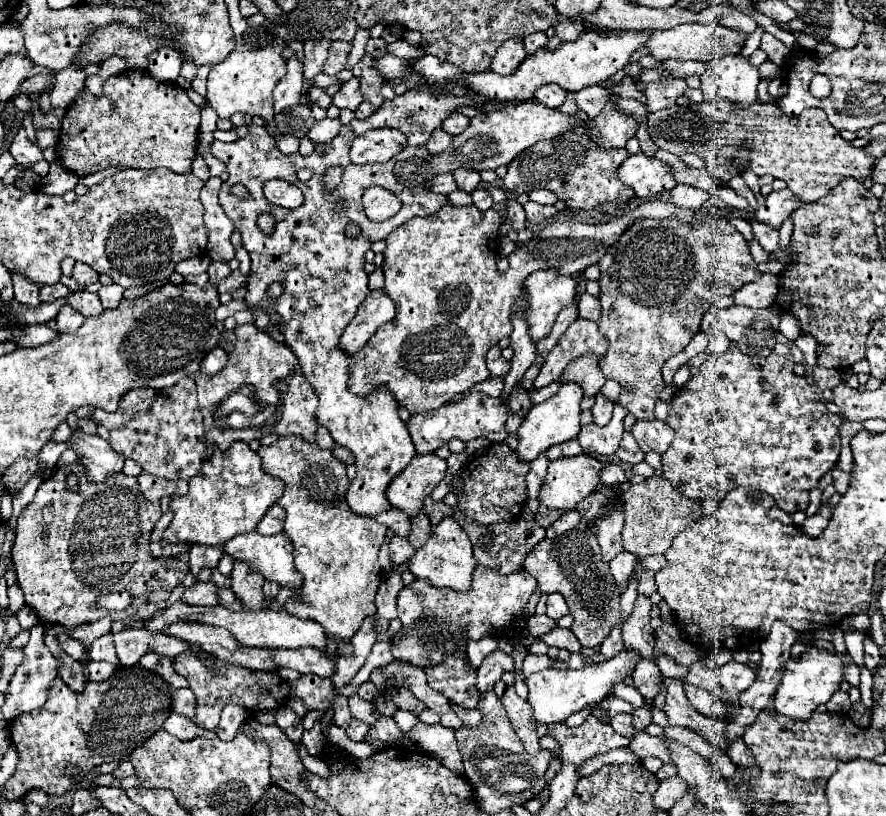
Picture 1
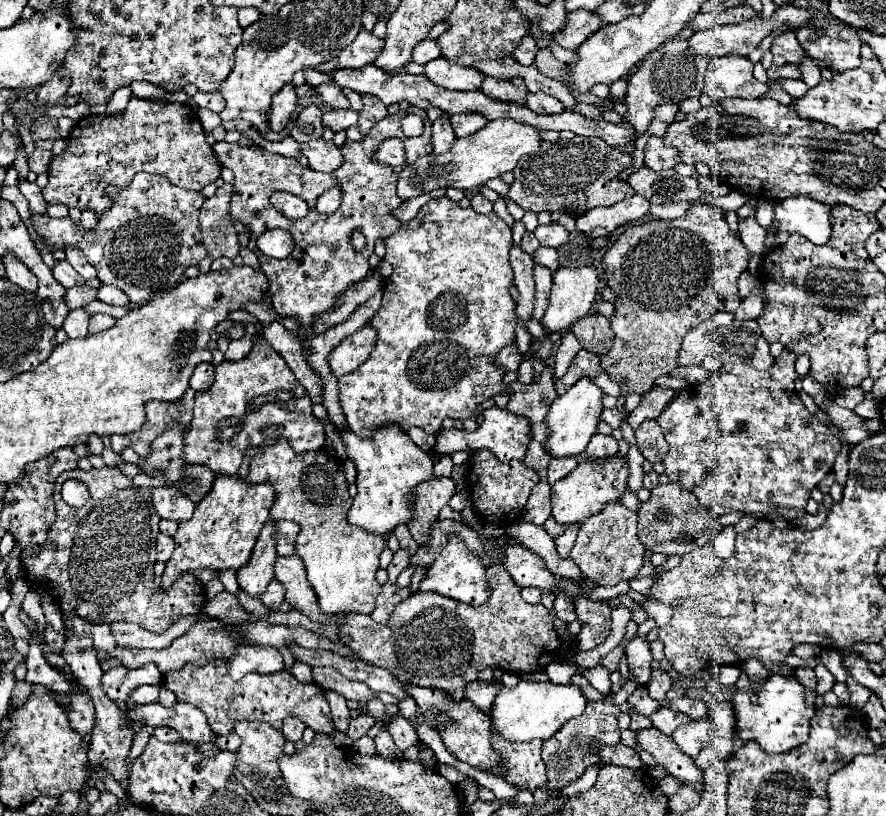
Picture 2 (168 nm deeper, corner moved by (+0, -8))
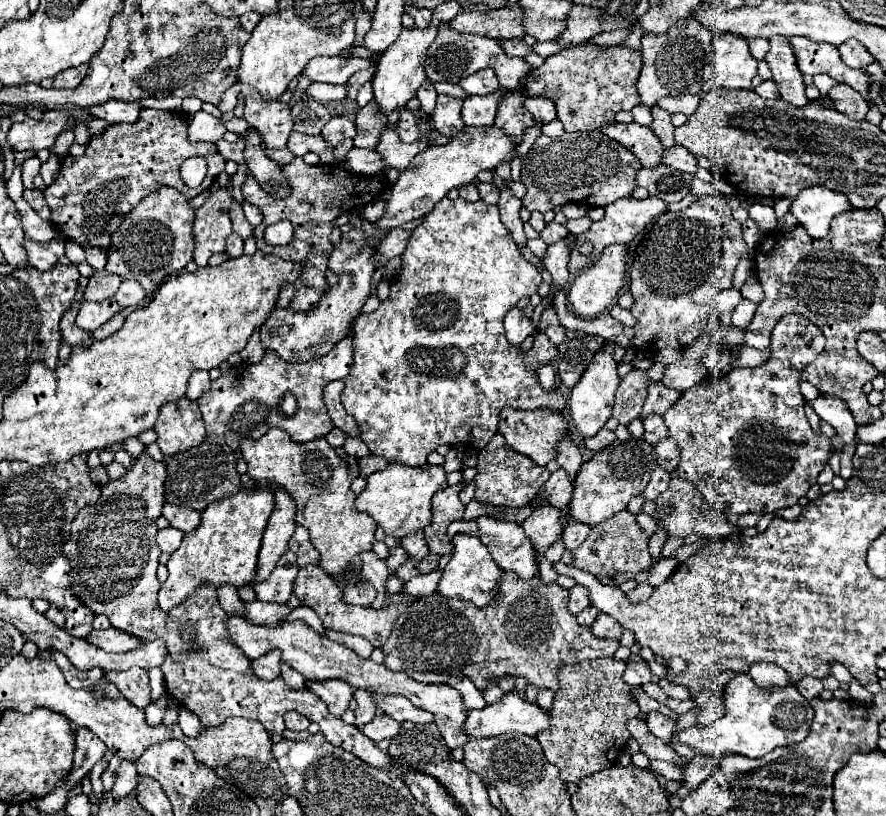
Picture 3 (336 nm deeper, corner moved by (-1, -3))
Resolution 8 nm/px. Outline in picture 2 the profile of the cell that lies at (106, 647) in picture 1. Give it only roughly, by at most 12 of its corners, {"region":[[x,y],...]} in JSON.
{"region":[[92,626],[92,640],[100,662],[108,660],[106,652],[116,648],[110,626]]}

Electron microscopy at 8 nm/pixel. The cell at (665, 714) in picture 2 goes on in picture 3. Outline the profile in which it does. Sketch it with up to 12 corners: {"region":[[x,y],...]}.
{"region":[[647,713],[647,727],[659,739],[673,737],[675,719],[659,713]]}

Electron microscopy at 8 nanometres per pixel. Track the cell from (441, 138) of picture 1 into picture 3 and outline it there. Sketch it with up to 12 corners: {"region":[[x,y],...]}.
{"region":[[437,97],[431,119],[441,135],[463,129],[463,99]]}

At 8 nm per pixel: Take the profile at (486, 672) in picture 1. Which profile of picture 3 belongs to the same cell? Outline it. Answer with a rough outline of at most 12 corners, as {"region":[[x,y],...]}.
{"region":[[449,679],[447,683],[463,695],[467,709],[487,705],[483,693],[471,679]]}

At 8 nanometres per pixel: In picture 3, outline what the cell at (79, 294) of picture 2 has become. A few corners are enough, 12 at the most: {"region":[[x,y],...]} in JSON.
{"region":[[97,271],[89,277],[85,299],[103,301],[115,295],[117,275]]}

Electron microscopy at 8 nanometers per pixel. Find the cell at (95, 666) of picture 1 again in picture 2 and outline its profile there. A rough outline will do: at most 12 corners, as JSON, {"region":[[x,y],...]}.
{"region":[[154,664],[102,676],[104,692],[118,704],[142,684],[162,684]]}

